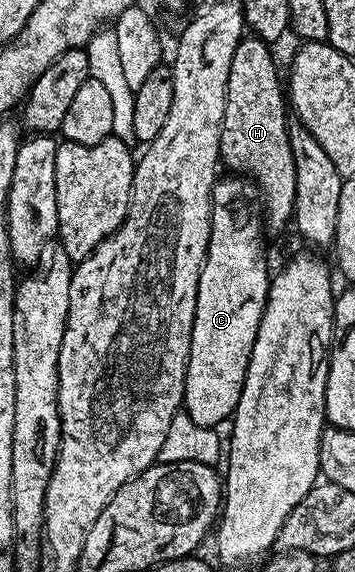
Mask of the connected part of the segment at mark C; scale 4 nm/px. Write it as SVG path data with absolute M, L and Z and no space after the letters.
M242 177L219 178L214 184L214 192L210 198L210 240L206 246L206 260L200 269L200 281L198 282L198 292L196 293L196 313L194 314L194 324L192 325L192 337L190 338L190 356L186 366L186 384L182 393L184 411L196 422L197 425L204 427L217 428L218 423L225 419L229 420L233 416L236 405L240 401L240 393L244 389L244 377L248 373L248 361L252 357L252 345L256 341L256 333L260 329L260 317L266 304L266 298L270 292L271 272L268 270L268 251L262 248L262 235L264 236L264 227L260 222L259 216L250 212L250 206L255 206L256 191L245 178Z

